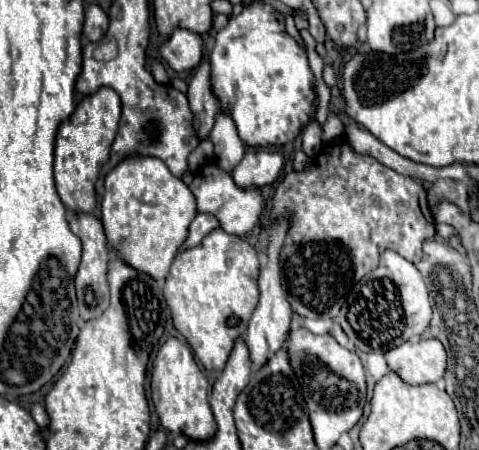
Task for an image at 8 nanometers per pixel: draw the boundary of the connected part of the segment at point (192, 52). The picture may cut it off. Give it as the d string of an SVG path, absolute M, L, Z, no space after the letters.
M183 28L173 31L169 39L159 47L159 57L167 61L167 65L181 73L199 65L203 57L203 42L200 35Z

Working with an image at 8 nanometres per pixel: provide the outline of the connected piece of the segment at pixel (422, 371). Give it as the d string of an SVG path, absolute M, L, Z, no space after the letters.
M411 339L387 351L387 365L407 383L437 383L447 369L447 353L439 339Z

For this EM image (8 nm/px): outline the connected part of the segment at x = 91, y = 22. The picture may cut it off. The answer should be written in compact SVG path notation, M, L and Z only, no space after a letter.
M89 5L85 9L85 25L83 25L85 39L89 39L93 43L101 41L103 35L107 33L107 25L109 25L109 19L99 5Z

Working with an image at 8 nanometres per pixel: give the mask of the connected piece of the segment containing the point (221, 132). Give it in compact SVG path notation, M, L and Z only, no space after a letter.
M219 111L215 115L215 125L209 133L209 139L215 145L215 159L221 169L233 171L233 167L245 155L245 143L237 135L237 127L229 113Z

